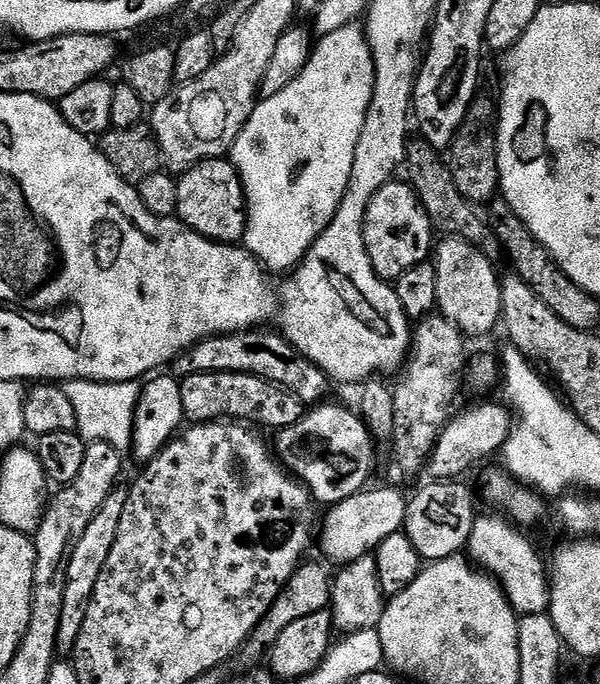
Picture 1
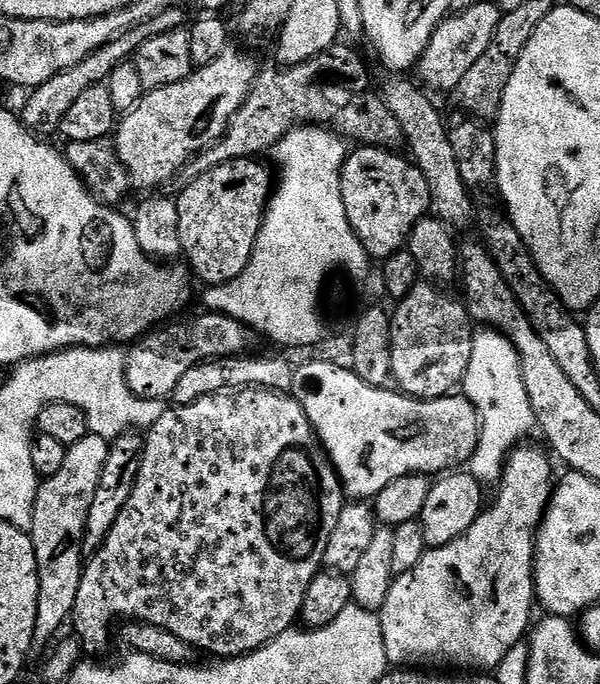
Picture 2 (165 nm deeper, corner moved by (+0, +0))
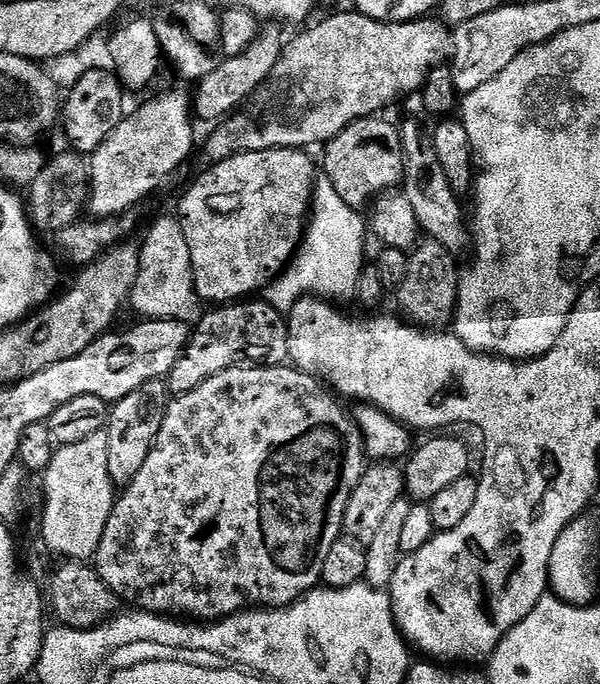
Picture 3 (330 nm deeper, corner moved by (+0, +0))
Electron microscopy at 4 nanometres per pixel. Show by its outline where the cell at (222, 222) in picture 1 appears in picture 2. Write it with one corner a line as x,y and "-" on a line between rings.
256,158
247,160
231,160
206,174
202,174
194,182
183,185
184,193
178,196
176,205
178,206
178,228
180,230
180,246
183,255
188,255
187,263
195,272
195,275
205,281
205,285
225,284
246,266
252,257
252,251
256,245
256,239
260,233
260,227
264,221
264,213
268,210
268,202
274,191
274,172
271,167
267,168

